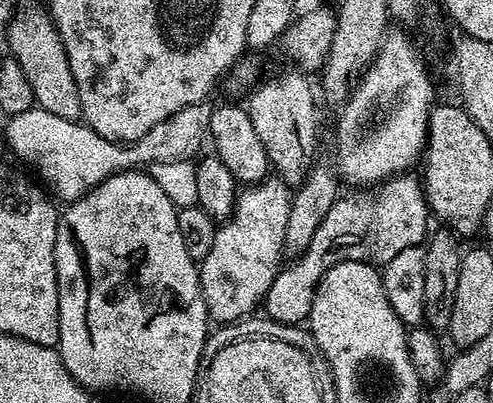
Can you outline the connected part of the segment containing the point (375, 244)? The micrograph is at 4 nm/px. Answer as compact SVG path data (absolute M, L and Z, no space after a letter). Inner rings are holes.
M408 171L400 173L397 177L388 177L372 192L376 193L368 201L363 194L366 192L363 191L352 192L355 193L352 197L340 196L339 200L333 203L333 207L329 207L329 215L321 219L321 227L317 227L313 239L309 239L309 247L305 247L303 252L292 260L295 261L292 265L284 264L279 270L277 279L273 279L273 287L269 287L265 298L266 316L279 321L282 325L303 325L311 316L315 292L329 267L342 261L360 261L366 265L382 267L389 263L389 259L394 259L400 251L405 251L405 247L423 245L429 236L429 228L427 229L429 210L427 196L423 194L422 180L413 174L414 172Z

